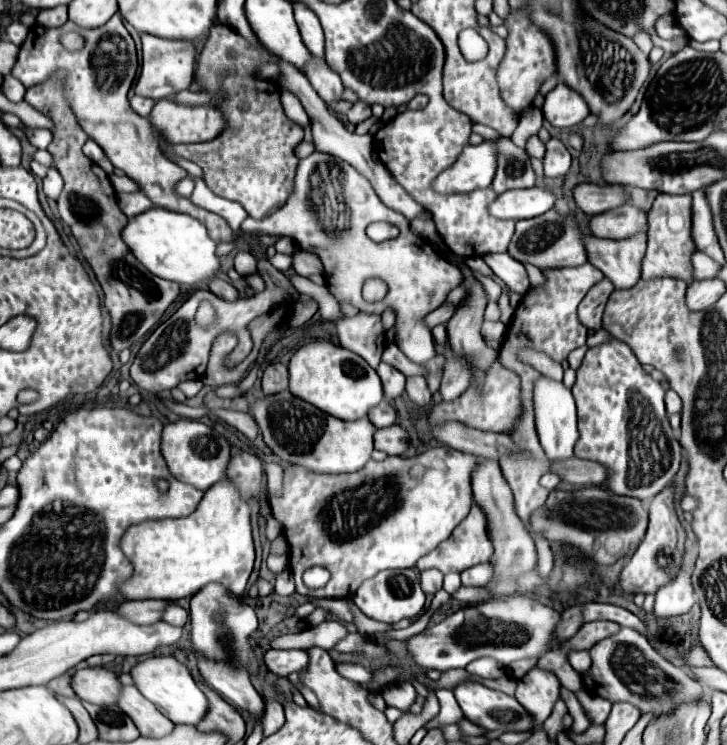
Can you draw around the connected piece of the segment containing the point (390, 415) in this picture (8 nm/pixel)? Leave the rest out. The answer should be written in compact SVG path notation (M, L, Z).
M384 399L384 401L380 401L374 409L368 411L368 419L370 419L370 423L376 425L378 429L390 427L390 425L396 423L396 411L394 411L392 403Z

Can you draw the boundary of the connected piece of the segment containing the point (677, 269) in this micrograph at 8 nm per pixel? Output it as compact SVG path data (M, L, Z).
M658 193L652 209L648 211L648 249L642 259L642 277L674 277L686 283L692 281L692 253L696 245L692 241L692 195L670 195Z

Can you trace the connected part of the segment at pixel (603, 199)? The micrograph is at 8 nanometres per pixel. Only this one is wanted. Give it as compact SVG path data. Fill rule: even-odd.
M580 183L574 187L574 201L586 215L598 215L602 211L614 209L626 203L628 195L622 191L620 185L594 185L594 183Z

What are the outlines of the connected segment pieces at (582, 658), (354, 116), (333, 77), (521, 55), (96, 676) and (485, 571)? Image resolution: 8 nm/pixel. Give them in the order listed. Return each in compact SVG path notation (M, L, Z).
M570 651L568 653L568 663L576 669L576 671L586 671L592 665L590 659L590 651Z
M358 101L358 103L352 105L352 109L346 115L348 115L350 123L362 123L362 121L366 121L372 115L372 111L370 111L370 105L368 103Z
M312 59L306 69L304 69L306 77L310 79L312 87L316 89L316 93L326 101L326 103L332 103L332 101L340 101L342 93L344 93L344 85L338 77L338 73L334 73L326 61L322 59Z
M510 11L504 25L508 25L508 41L506 41L508 49L506 49L504 61L498 69L498 83L500 83L502 99L506 101L506 105L510 105L512 109L516 109L520 113L524 107L532 105L532 99L538 93L542 81L556 73L554 47L552 47L550 39L546 37L546 33L542 33L538 27L534 27L522 11Z
M84 667L72 675L72 689L78 699L98 707L114 705L120 693L118 677L104 667Z
M490 563L474 565L474 567L466 569L466 571L462 571L460 575L462 575L462 585L484 587L486 581L490 581L490 577L492 577L492 565Z

